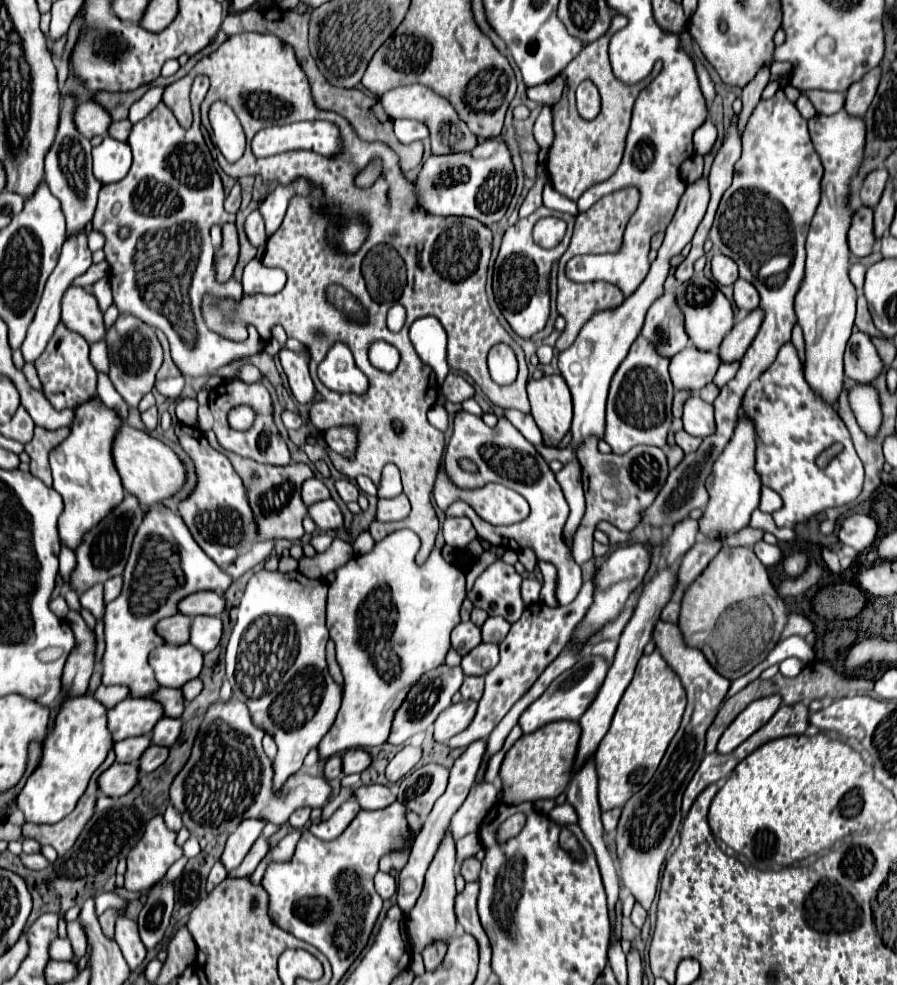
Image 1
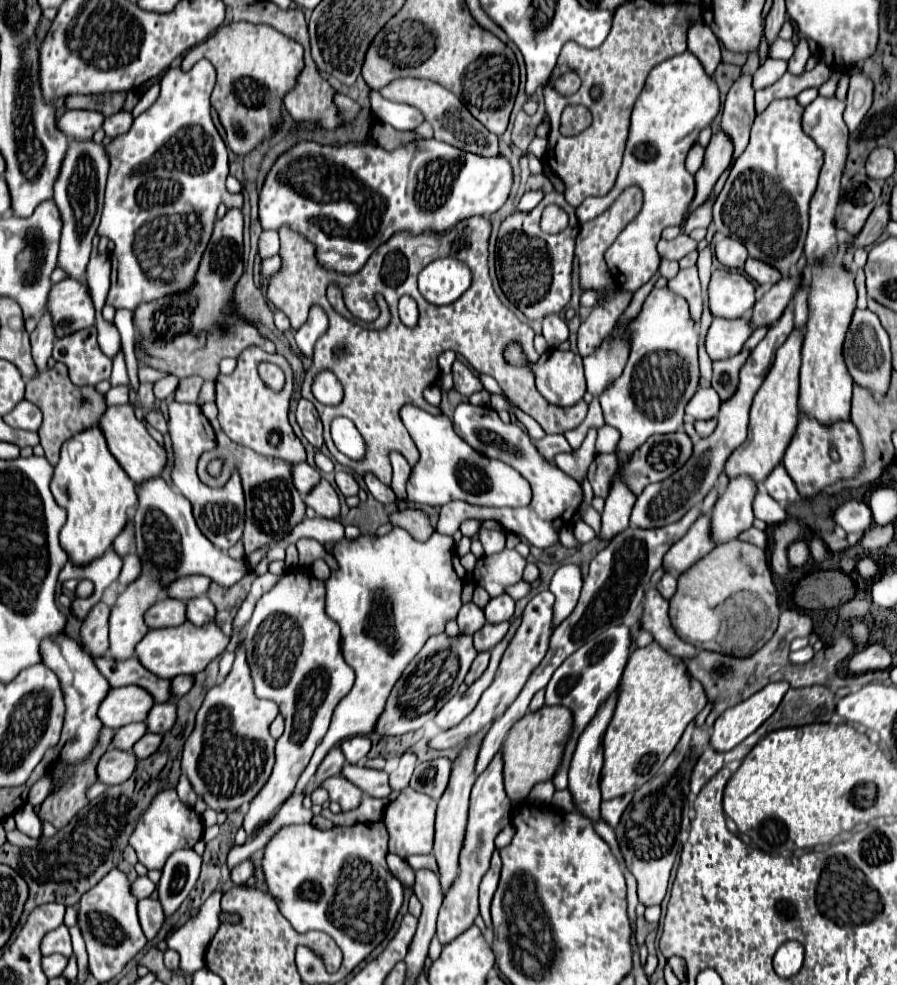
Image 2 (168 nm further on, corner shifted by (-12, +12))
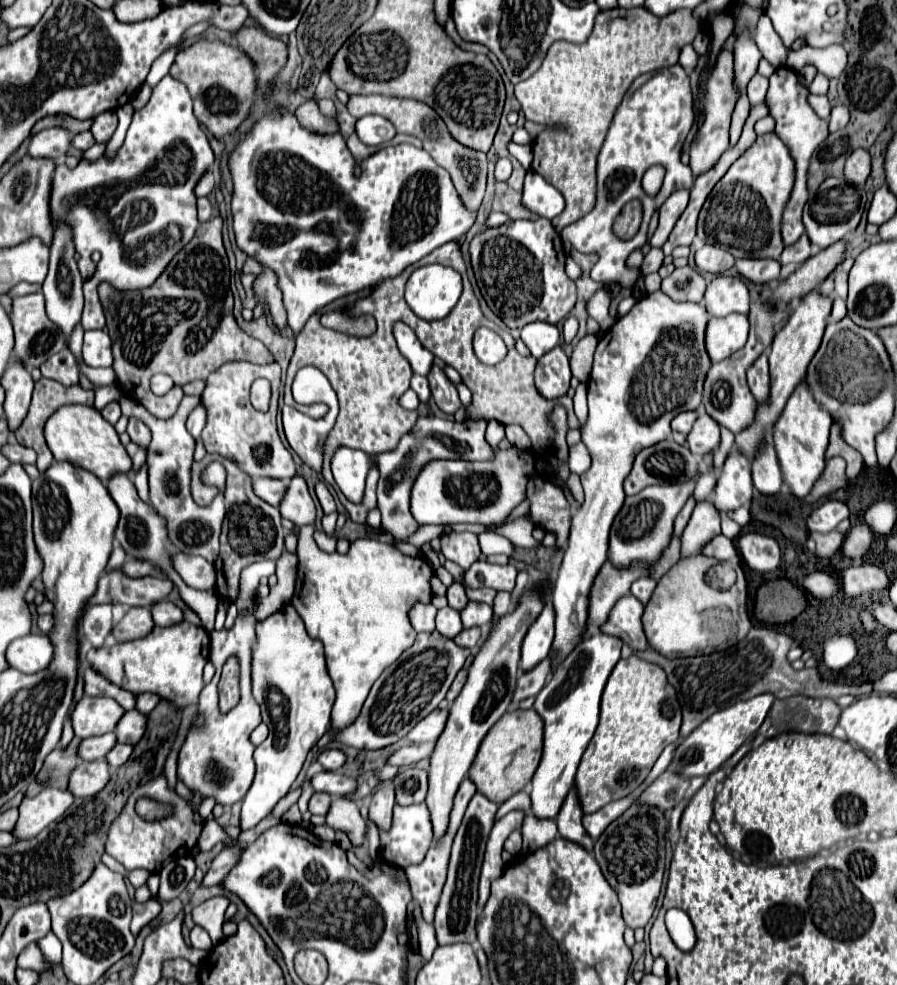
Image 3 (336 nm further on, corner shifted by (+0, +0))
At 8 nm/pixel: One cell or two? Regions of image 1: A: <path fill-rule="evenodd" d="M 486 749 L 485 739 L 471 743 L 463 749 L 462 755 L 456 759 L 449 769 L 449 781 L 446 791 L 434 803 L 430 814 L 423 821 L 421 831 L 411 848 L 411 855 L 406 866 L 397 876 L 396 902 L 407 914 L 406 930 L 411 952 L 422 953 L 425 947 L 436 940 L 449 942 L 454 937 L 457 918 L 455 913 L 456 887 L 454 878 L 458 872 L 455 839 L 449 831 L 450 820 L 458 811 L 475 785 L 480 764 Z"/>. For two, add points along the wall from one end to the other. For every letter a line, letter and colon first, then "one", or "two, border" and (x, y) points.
A: two, border (448, 831), (439, 842), (425, 870), (424, 882), (419, 897), (406, 913)

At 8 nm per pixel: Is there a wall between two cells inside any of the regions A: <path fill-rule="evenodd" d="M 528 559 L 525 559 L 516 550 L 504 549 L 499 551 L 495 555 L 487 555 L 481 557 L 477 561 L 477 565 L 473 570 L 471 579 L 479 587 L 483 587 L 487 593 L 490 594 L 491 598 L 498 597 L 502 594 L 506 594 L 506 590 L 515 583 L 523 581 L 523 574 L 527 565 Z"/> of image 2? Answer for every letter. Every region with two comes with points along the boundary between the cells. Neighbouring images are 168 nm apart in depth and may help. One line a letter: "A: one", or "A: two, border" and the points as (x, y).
A: one

